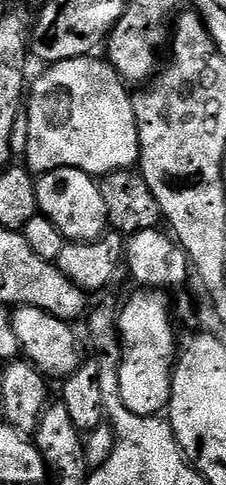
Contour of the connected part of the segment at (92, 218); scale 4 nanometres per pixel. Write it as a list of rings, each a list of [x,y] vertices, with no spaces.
[[[55,169],[36,177],[39,216],[50,219],[65,241],[97,241],[109,232],[105,200],[97,185],[97,178],[80,169]]]

